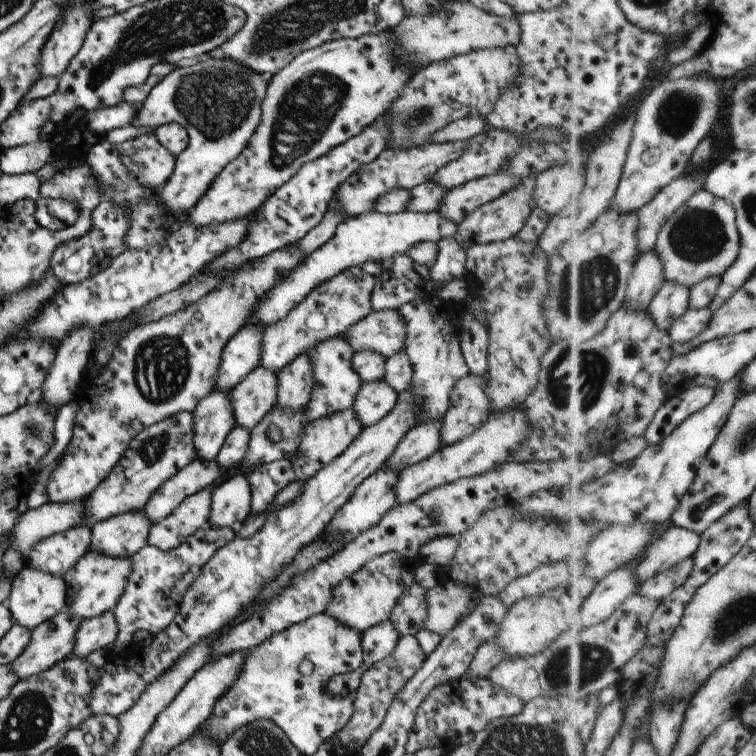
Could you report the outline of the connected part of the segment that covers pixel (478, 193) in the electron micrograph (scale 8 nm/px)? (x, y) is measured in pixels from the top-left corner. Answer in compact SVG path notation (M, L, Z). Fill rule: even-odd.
M500 171L493 175L469 180L456 188L447 190L438 212L458 226L474 210L487 202L500 198L508 190L516 188L520 182L522 182L521 178L502 174Z

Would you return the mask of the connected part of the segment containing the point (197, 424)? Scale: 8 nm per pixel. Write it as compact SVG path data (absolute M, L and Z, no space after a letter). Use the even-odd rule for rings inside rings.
M213 390L193 410L194 448L200 460L217 460L226 437L236 425L234 408L230 404L230 390Z

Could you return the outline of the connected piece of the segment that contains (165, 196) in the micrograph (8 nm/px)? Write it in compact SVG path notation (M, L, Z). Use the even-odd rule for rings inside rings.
M208 54L198 60L177 65L150 91L149 96L138 107L131 124L134 124L136 128L155 129L160 125L175 122L186 128L189 134L188 148L176 157L172 176L165 186L157 191L160 202L166 206L166 216L188 214L205 195L207 188L210 188L209 184L212 184L215 176L218 176L227 164L240 156L240 152L246 148L260 124L262 118L260 106L266 96L266 88L268 88L268 81L264 80L258 72L238 62L232 62L228 58Z

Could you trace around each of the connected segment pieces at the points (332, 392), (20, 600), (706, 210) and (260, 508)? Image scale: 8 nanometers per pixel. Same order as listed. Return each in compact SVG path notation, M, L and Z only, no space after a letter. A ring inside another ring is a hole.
M338 336L324 340L320 344L316 344L312 350L307 352L312 364L312 376L314 376L314 390L312 390L312 398L308 402L308 406L304 409L304 416L310 423L313 420L330 416L334 412L342 412L343 410L353 408L354 400L358 396L362 380L356 374L354 366L352 366L352 358L355 351L348 344L347 340Z
M24 565L22 570L13 578L10 596L6 600L13 620L31 631L42 622L50 620L50 617L56 616L58 612L65 609L67 603L66 585L63 577L52 576L48 572L42 572L36 568L30 569Z
M704 189L669 220L661 232L657 250L664 260L667 279L692 288L712 276L723 277L741 258L742 245L737 208Z
M280 459L257 466L248 476L252 494L251 512L262 514L276 495L296 480L293 466L288 459Z

